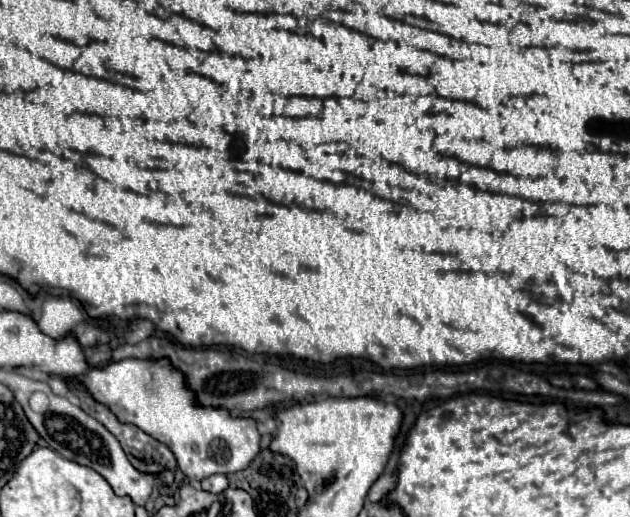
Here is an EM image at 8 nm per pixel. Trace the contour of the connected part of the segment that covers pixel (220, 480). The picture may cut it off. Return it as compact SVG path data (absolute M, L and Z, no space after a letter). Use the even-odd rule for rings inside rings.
M211 475L201 481L201 489L209 491L209 493L223 493L227 487L229 487L227 475Z

